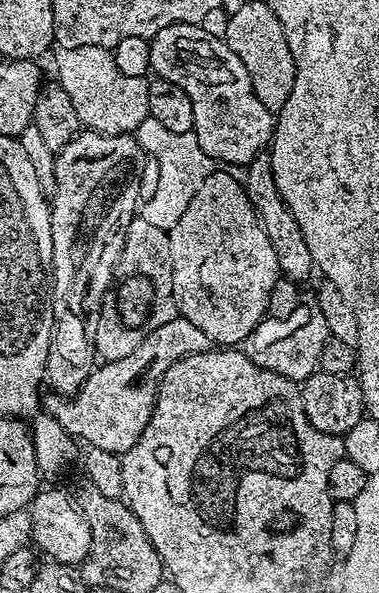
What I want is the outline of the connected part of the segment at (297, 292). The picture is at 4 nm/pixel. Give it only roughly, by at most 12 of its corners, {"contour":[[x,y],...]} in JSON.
{"contour":[[273,286],[243,344],[260,371],[298,385],[331,337],[316,294]]}

